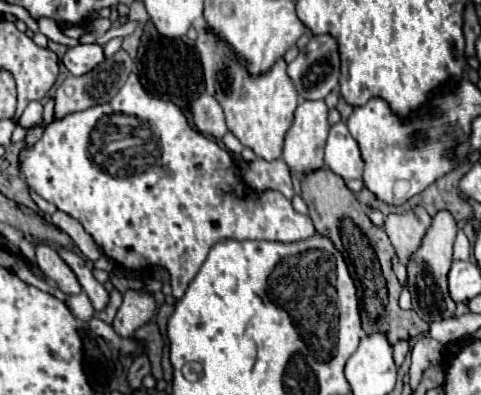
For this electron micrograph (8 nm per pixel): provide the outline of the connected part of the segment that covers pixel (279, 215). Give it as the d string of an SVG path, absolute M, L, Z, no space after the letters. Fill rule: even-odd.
M130 73L110 103L74 113L72 123L50 123L42 139L32 149L24 149L20 159L26 183L40 197L80 221L112 261L126 269L166 267L176 299L184 295L216 241L266 239L294 243L310 239L316 233L310 217L296 213L282 193L256 193L248 189L234 175L230 153L214 139L192 129L172 101L146 93L136 73Z

